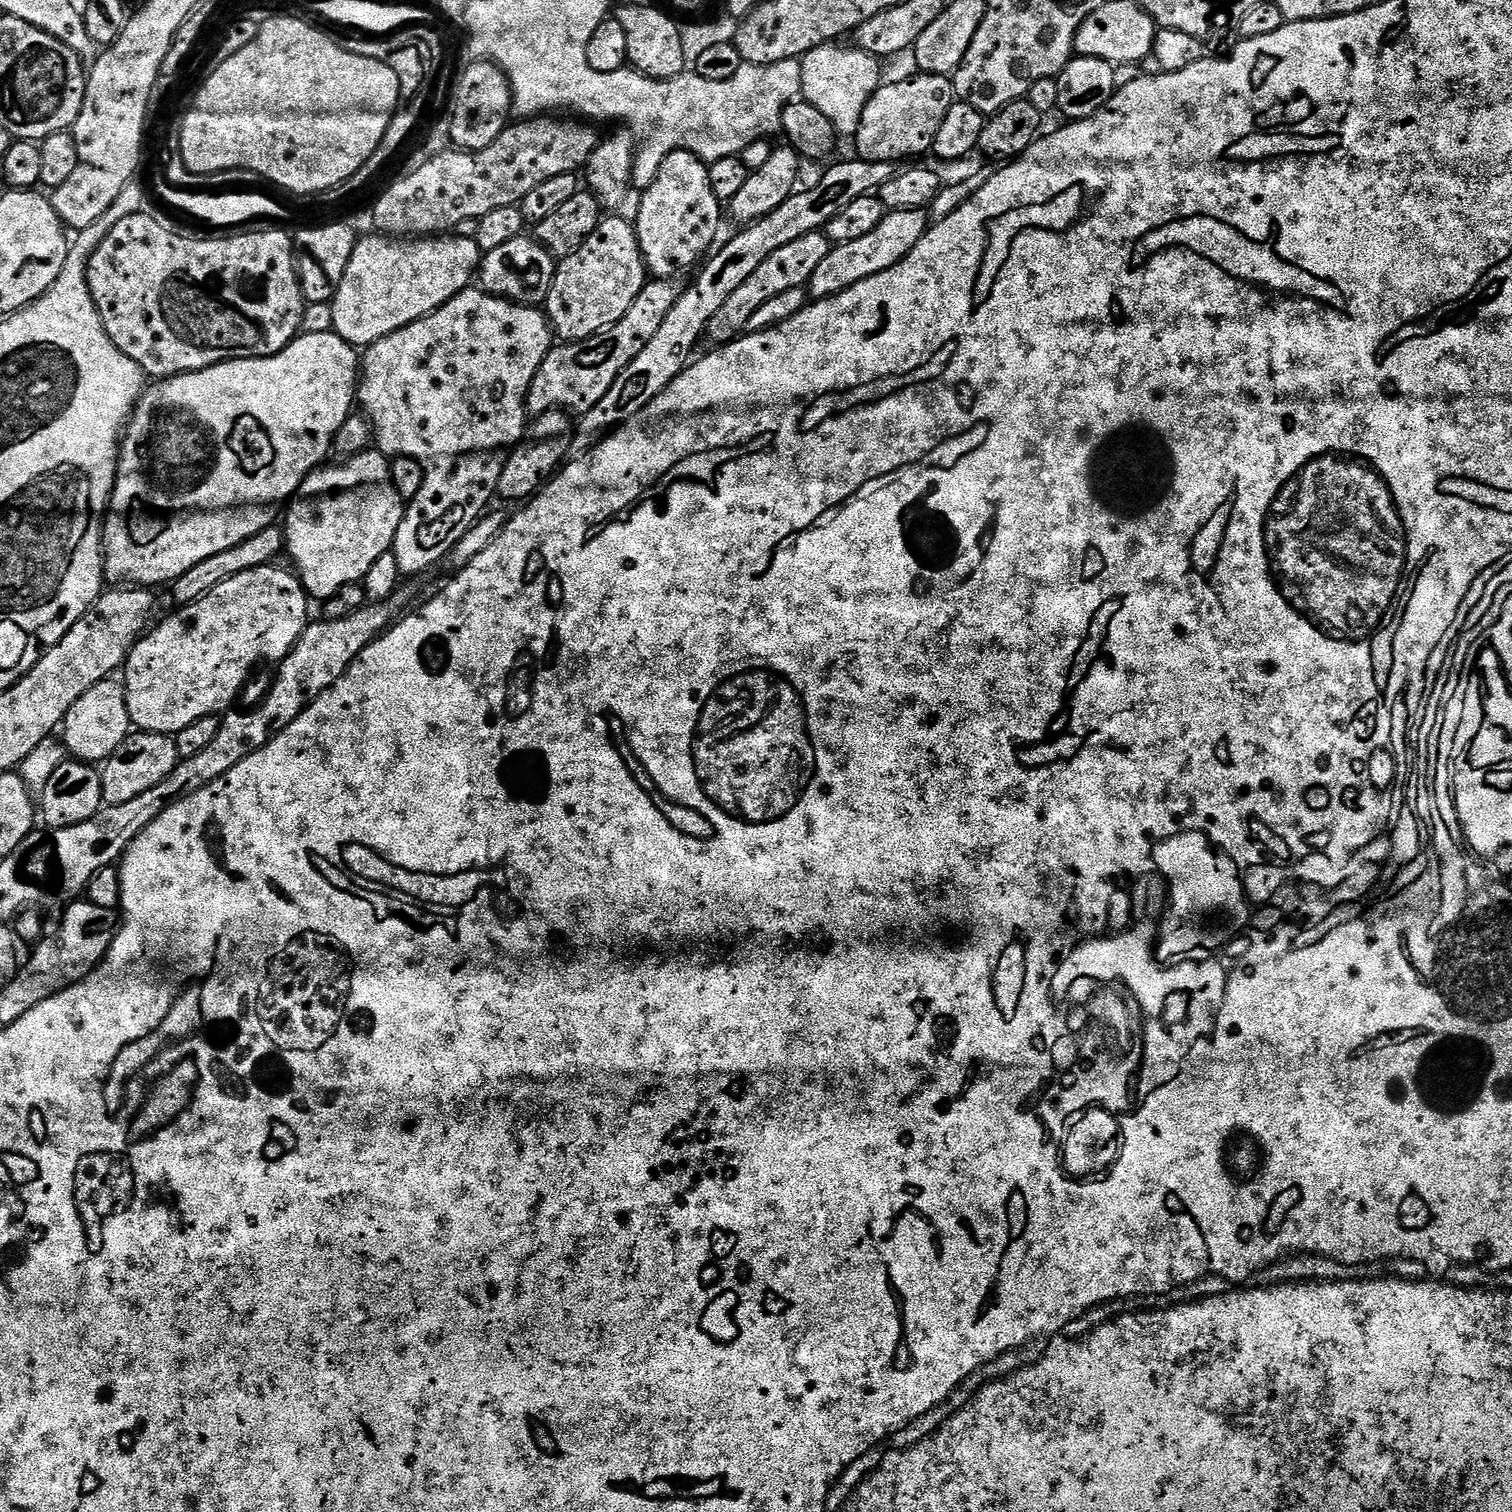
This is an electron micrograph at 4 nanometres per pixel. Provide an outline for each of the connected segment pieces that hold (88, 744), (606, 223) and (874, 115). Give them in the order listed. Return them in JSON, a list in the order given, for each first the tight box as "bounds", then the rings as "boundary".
[{"bounds":[62,678,134,762],"boundary":[[[109,678],[101,684],[96,684],[74,706],[70,706],[68,719],[62,725],[62,740],[67,745],[67,751],[75,759],[85,762],[103,762],[110,759],[122,746],[122,742],[133,731],[134,725],[126,698],[124,686],[119,679]]]},{"bounds":[546,214,650,341],"boundary":[[[612,214],[609,218],[601,219],[600,225],[582,242],[582,246],[569,256],[563,257],[557,263],[556,277],[550,286],[550,294],[546,301],[546,315],[552,331],[561,341],[585,340],[597,336],[606,328],[613,328],[624,317],[626,310],[634,306],[638,294],[644,289],[650,273],[644,267],[644,255],[636,237],[635,227],[628,224],[622,217]]]},{"bounds":[854,74,957,162],"boundary":[[[916,74],[913,80],[900,80],[897,84],[885,83],[879,87],[872,97],[870,97],[868,104],[865,106],[864,113],[861,114],[860,126],[855,132],[854,141],[856,141],[855,155],[861,160],[869,160],[870,162],[901,162],[907,156],[920,156],[923,152],[926,154],[932,152],[932,143],[938,134],[938,128],[942,126],[942,120],[946,118],[946,114],[950,114],[950,106],[957,103],[956,92],[952,89],[952,81],[947,76],[929,76],[927,74]]]}]

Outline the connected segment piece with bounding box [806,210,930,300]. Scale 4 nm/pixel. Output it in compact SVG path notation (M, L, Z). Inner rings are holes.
M927 211L888 212L882 223L865 237L829 247L825 260L808 279L806 287L809 293L816 300L825 300L828 296L837 296L847 288L853 288L866 278L874 278L874 274L882 274L882 270L890 270L890 266L902 262L902 258L906 258L906 254L918 246L929 227L930 216Z

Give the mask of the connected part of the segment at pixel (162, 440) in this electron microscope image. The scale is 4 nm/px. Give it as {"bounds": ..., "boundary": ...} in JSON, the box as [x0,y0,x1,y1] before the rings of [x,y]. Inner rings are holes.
{"bounds":[104,331,362,586],"boundary":[[[330,331],[322,334],[310,334],[304,332],[297,335],[296,339],[291,340],[282,351],[273,356],[259,356],[258,358],[246,358],[245,360],[224,360],[221,364],[210,366],[206,370],[198,370],[197,372],[183,372],[177,376],[160,378],[155,381],[153,386],[145,387],[139,402],[136,404],[136,409],[132,411],[132,418],[128,421],[126,431],[123,433],[120,442],[120,462],[116,466],[116,485],[112,491],[112,498],[108,514],[104,518],[104,579],[105,581],[114,583],[116,586],[152,586],[148,584],[164,584],[171,585],[173,580],[177,580],[182,574],[186,574],[186,570],[190,570],[190,566],[198,566],[198,562],[206,562],[206,558],[214,558],[214,554],[222,554],[222,550],[230,550],[230,546],[238,546],[242,542],[246,542],[246,538],[250,538],[254,534],[258,534],[258,530],[263,528],[273,527],[276,516],[276,507],[280,503],[291,501],[293,497],[299,493],[300,488],[304,484],[304,480],[310,473],[316,471],[329,459],[328,451],[333,451],[336,443],[336,435],[338,430],[342,430],[342,426],[348,421],[348,417],[353,415],[354,405],[358,400],[358,381],[362,375],[362,360],[358,355],[357,349],[346,343],[338,333]]]}

